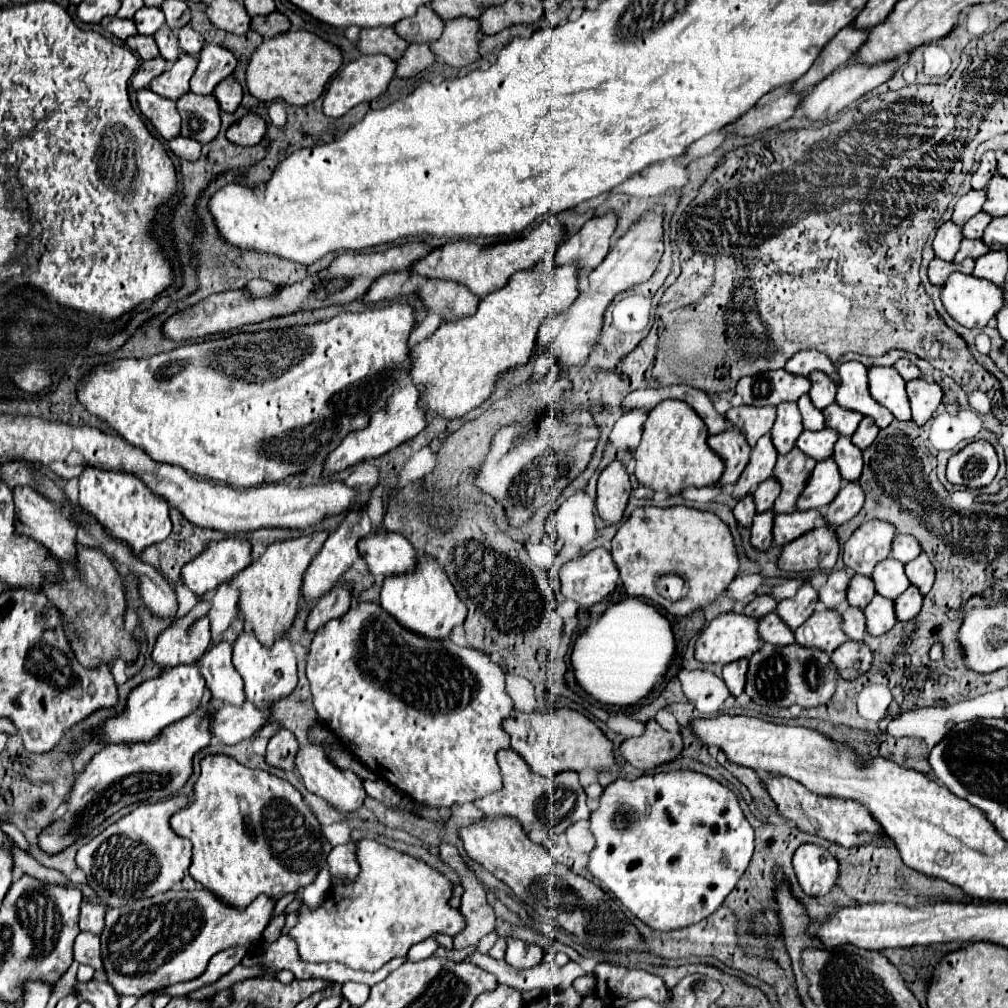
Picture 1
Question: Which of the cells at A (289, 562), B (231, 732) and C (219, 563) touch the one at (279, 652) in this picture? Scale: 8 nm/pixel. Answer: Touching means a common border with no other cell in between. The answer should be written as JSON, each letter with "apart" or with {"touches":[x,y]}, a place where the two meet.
{"A":{"touches":[260,641]},"B":{"touches":[258,706]},"C":"apart"}

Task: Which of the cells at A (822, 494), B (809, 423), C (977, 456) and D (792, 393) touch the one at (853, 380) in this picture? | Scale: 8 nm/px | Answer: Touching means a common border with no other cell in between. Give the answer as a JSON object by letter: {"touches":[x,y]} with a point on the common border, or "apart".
{"A":"apart","B":"apart","C":"apart","D":"apart"}

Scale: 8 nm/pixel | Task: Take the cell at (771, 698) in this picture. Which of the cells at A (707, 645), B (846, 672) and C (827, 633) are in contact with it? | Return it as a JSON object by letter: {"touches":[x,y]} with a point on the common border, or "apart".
{"A":{"touches":[756,651]},"B":{"touches":[833,666]},"C":{"touches":[811,648]}}

